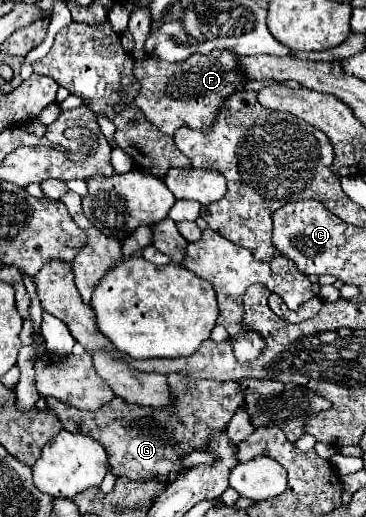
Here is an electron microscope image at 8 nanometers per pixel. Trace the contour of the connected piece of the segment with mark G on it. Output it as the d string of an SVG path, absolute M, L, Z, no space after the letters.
M171 373L167 379L177 399L177 405L171 409L139 407L119 397L101 405L97 411L79 411L53 397L47 397L47 407L59 417L63 429L89 435L103 443L115 475L129 479L147 479L147 475L173 475L175 471L183 471L183 455L201 451L211 437L211 431L227 427L235 409L243 405L243 391L237 381L195 381L179 373Z

